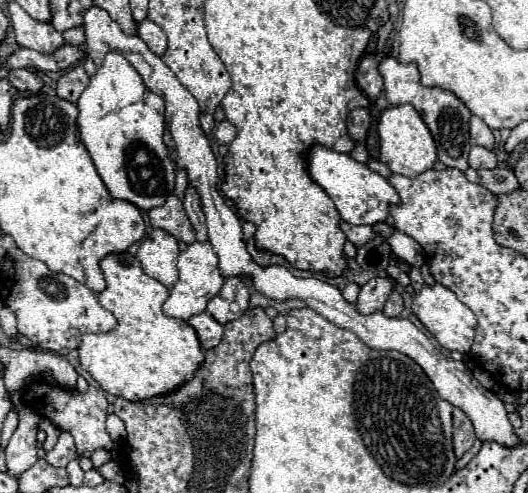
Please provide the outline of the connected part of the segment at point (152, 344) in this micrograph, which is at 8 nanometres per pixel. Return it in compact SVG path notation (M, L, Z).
M127 251L111 253L111 255L103 257L99 265L101 265L107 287L97 297L99 297L101 307L113 311L113 315L117 319L117 327L107 333L95 333L95 335L81 337L81 343L77 347L81 367L107 393L123 397L127 401L143 401L145 397L155 397L157 393L169 393L169 389L173 389L173 385L181 385L181 381L185 381L185 377L193 377L193 369L197 369L197 365L201 365L201 361L203 361L203 351L201 351L195 329L187 321L167 317L161 311L161 305L165 303L169 289L163 287L153 277L145 275L145 271L141 269L141 263L133 255L127 255Z

